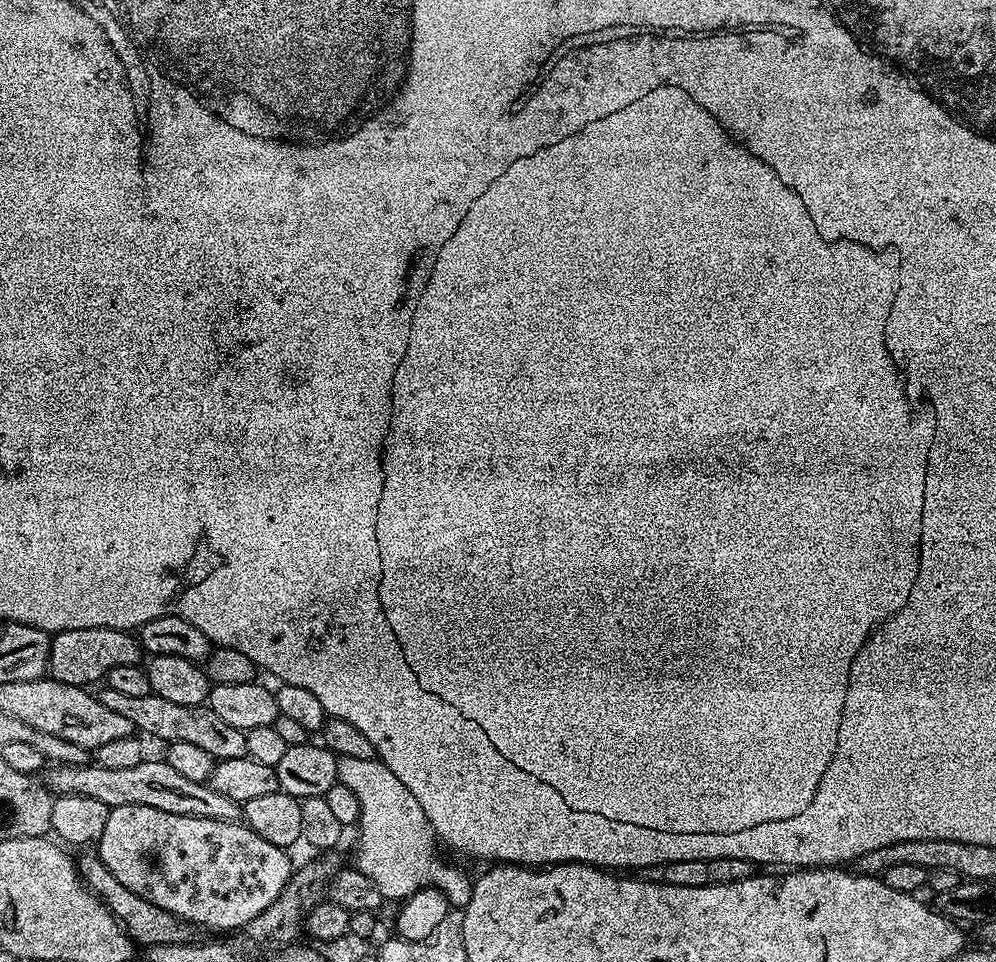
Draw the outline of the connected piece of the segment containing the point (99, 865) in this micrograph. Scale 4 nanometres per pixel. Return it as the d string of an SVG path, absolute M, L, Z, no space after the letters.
M99 855L79 857L78 871L81 880L88 885L88 889L100 897L100 901L120 919L120 923L137 945L197 943L197 929L189 920L182 920L170 914L170 910L162 910L162 906L146 902L146 898L134 894L134 890L126 890L126 886L122 886L122 882L118 882L118 878L114 878L112 871L100 861Z

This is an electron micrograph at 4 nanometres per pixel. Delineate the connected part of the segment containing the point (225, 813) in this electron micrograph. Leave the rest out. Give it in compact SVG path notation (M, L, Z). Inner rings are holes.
M146 758L138 766L129 766L123 770L109 770L107 766L98 766L94 762L82 764L61 764L51 769L46 784L53 793L62 796L81 796L94 798L102 802L109 810L118 806L154 806L170 814L182 814L194 818L214 818L215 820L239 821L242 816L241 805L236 804L226 794L218 794L211 783L190 782L173 770L162 758Z

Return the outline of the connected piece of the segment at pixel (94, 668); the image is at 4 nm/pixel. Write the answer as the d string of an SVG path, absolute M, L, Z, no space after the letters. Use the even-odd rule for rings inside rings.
M87 628L86 630L62 630L51 637L47 675L64 685L99 685L114 666L140 664L142 649L140 641L131 631L122 628Z

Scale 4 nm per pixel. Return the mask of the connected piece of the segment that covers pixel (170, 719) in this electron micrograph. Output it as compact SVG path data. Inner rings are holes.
M106 686L99 689L98 695L102 706L115 710L118 714L123 714L132 723L133 729L145 737L153 736L154 739L164 740L163 742L168 744L191 742L192 745L206 750L206 754L210 754L213 761L242 758L248 755L246 732L243 732L238 726L230 726L230 722L218 718L218 714L214 714L214 710L210 710L206 706L182 706L156 695L146 698L130 698L110 690Z

